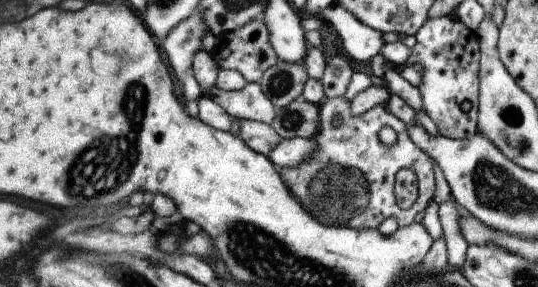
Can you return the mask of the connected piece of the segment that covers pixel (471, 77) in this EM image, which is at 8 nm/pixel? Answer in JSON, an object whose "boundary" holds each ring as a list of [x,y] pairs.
{"boundary":[[[455,16],[429,18],[417,34],[415,46],[403,66],[421,66],[421,82],[415,86],[421,96],[423,114],[431,118],[437,134],[447,140],[471,138],[477,130],[479,106],[479,42]]]}

